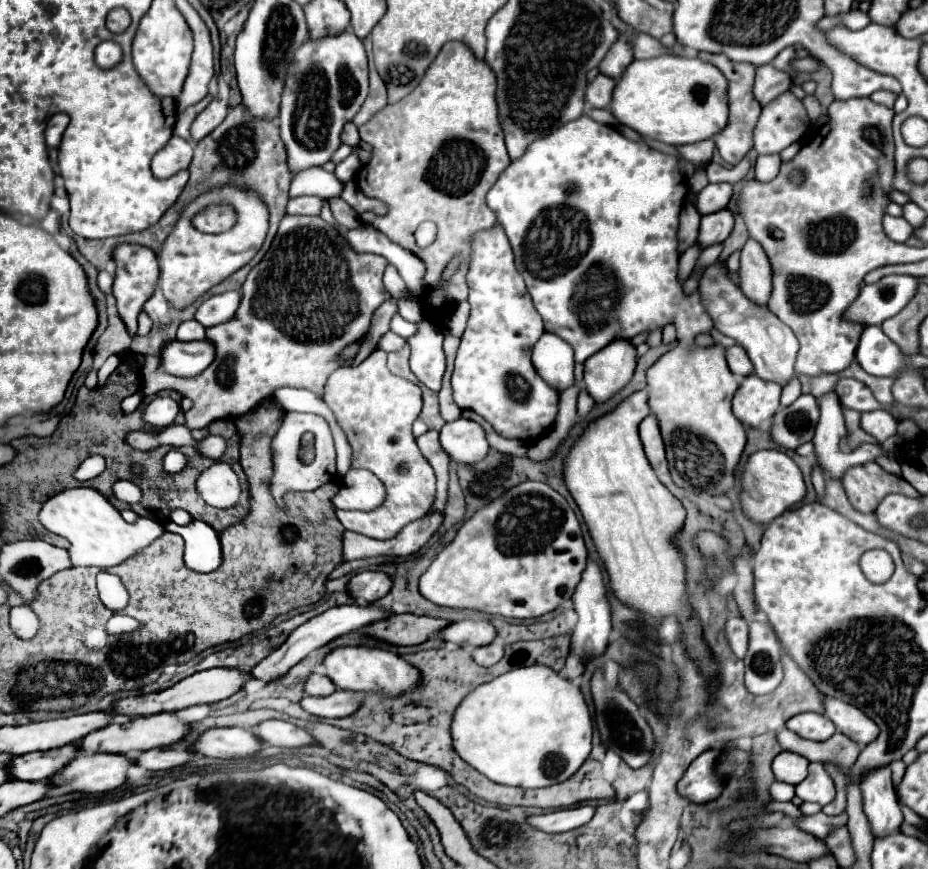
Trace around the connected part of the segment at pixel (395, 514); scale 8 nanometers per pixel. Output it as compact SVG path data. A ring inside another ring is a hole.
M374 350L362 364L344 366L330 374L326 388L324 388L324 402L330 406L340 428L348 436L348 442L352 446L352 468L374 470L374 474L384 480L384 486L388 492L386 502L372 512L338 510L336 514L338 514L338 520L342 522L342 526L346 530L366 534L370 538L386 540L386 538L394 538L408 522L420 520L422 516L430 514L432 504L436 500L436 476L434 476L434 470L430 468L428 460L420 454L420 450L416 446L416 438L412 434L412 424L422 410L420 386L416 386L400 376L390 374L390 370L386 368L386 352Z

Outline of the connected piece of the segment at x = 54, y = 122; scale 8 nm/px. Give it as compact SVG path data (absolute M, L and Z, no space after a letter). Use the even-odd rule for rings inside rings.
M56 114L50 118L48 122L48 128L46 128L46 144L50 148L58 148L60 146L60 140L62 140L62 134L68 126L68 116L66 114Z

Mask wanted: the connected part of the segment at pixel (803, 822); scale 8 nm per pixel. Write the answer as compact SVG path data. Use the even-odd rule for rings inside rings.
M818 812L818 814L812 814L812 816L796 818L796 820L792 820L792 824L794 824L796 828L800 828L800 830L804 830L804 832L808 832L808 834L820 838L820 840L824 840L824 836L826 836L832 828L846 824L846 814L840 814L840 816L834 816L834 818L832 818L832 816L824 816L822 812Z

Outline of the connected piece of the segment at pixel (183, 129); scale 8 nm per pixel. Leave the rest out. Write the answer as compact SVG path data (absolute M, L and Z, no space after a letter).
M196 104L190 106L190 108L186 108L186 110L178 116L176 126L174 126L174 134L178 134L180 138L192 142L192 136L190 136L190 124L194 122L194 118L196 118Z

